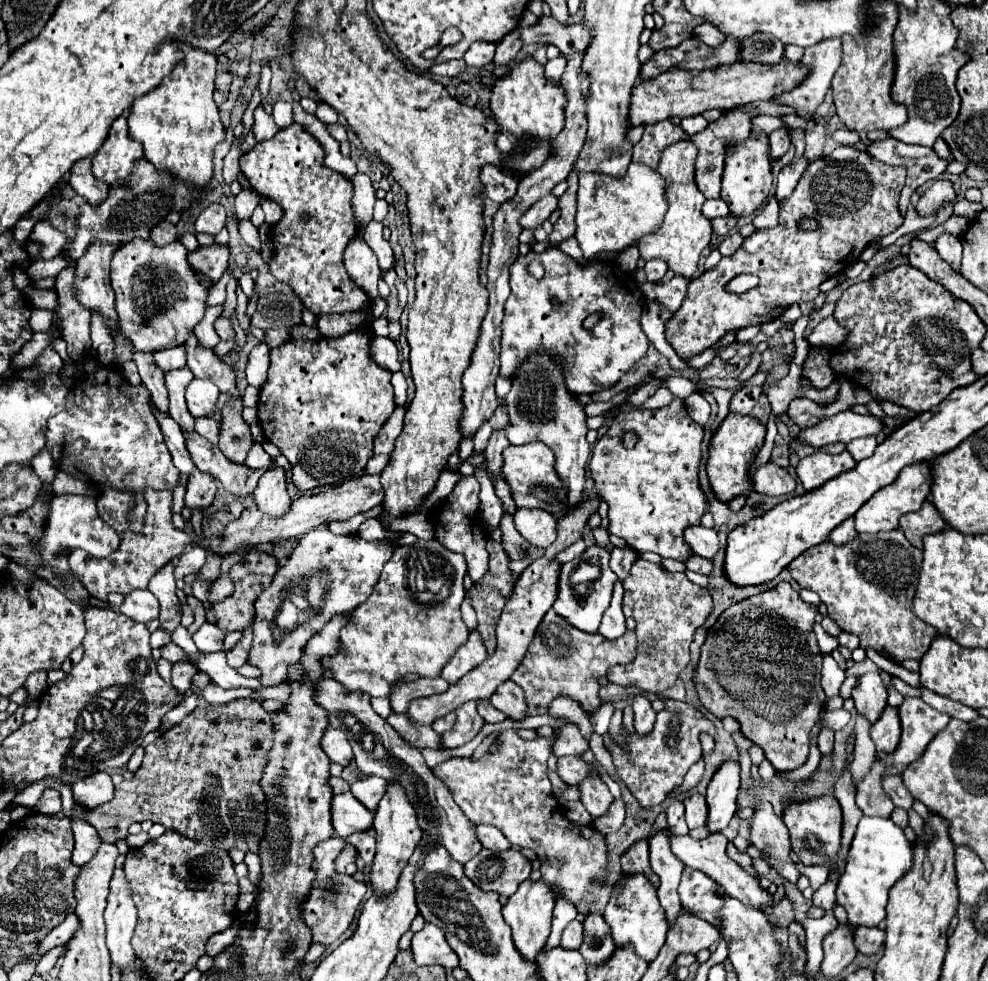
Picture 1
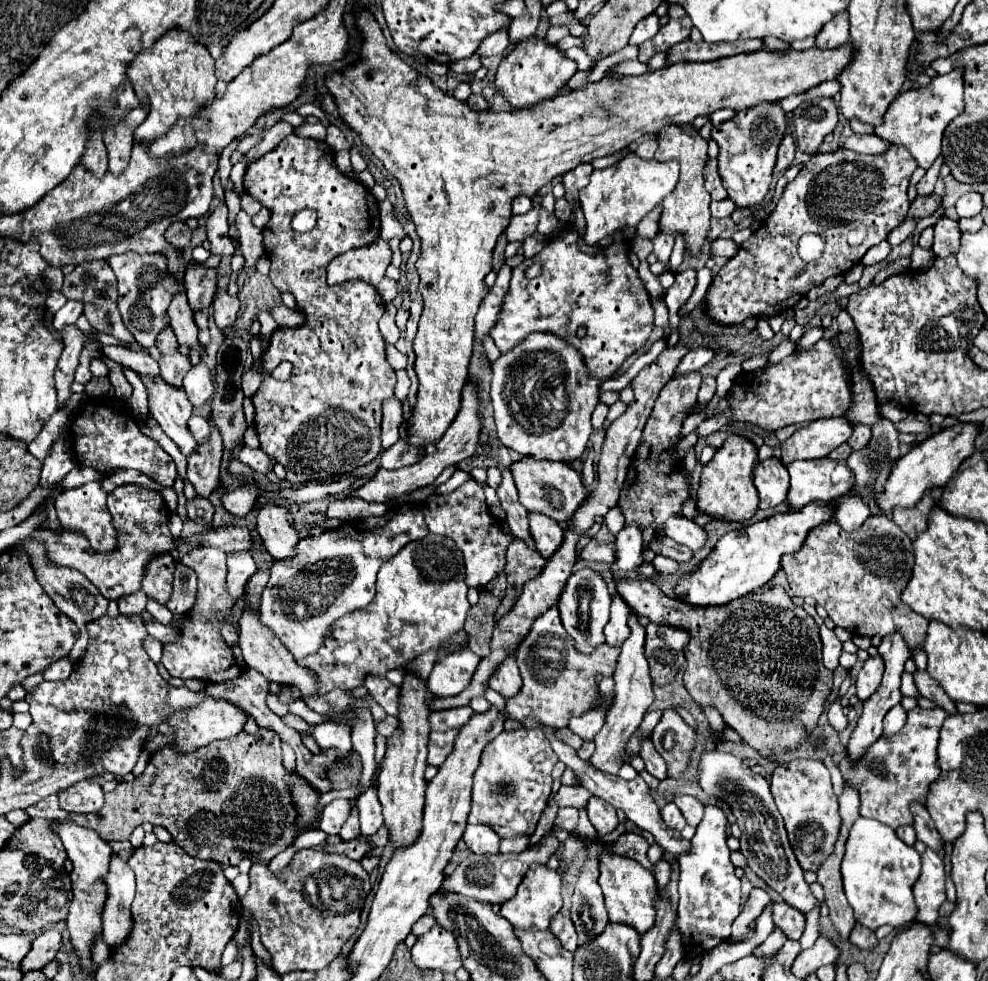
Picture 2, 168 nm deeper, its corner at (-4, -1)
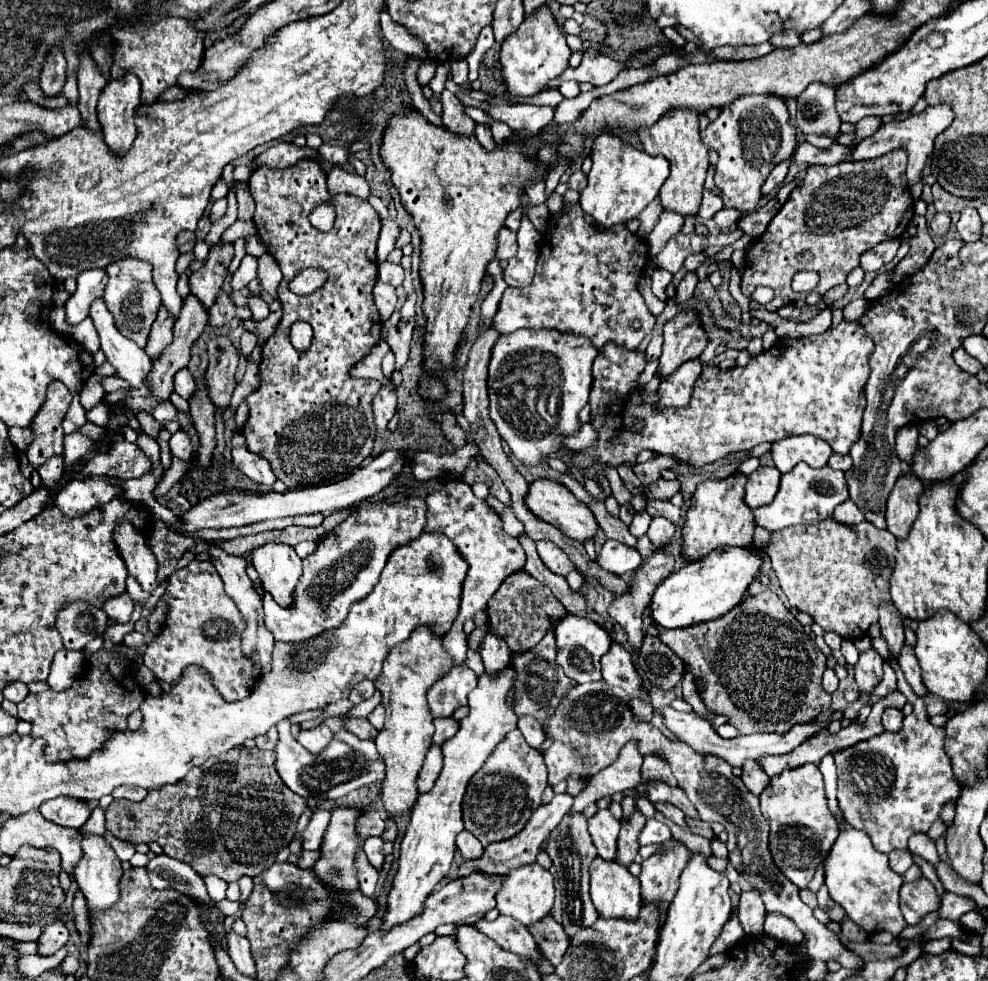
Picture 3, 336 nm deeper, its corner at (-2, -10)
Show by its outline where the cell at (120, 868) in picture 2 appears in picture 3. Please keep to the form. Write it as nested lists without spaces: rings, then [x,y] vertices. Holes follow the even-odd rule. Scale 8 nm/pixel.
[[[86,835],[82,839],[82,849],[84,849],[84,857],[82,857],[78,869],[74,869],[74,879],[78,883],[78,889],[88,899],[88,909],[94,913],[104,913],[110,907],[114,907],[120,899],[120,877],[122,877],[120,859],[110,849],[110,845],[104,841],[104,837]]]

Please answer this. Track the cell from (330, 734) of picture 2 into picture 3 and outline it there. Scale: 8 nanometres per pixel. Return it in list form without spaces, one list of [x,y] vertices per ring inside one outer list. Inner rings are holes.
[[[318,725],[314,729],[300,731],[298,735],[298,743],[304,745],[310,753],[322,753],[330,745],[332,739],[334,739],[334,733],[326,725]]]

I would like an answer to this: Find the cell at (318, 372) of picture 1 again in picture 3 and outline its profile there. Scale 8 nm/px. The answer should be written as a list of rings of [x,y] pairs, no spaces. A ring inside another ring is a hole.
[[[302,159],[286,169],[272,169],[268,165],[262,165],[252,173],[248,189],[256,201],[254,223],[258,237],[264,243],[268,243],[268,253],[278,261],[284,275],[278,287],[278,297],[284,315],[274,335],[262,347],[262,365],[260,365],[262,385],[256,393],[252,393],[246,399],[250,417],[242,433],[248,441],[248,449],[264,457],[272,465],[274,475],[288,489],[342,481],[342,477],[354,473],[362,465],[362,461],[370,457],[376,437],[372,399],[382,389],[382,383],[374,379],[350,379],[348,371],[372,351],[372,347],[380,341],[382,333],[382,319],[372,299],[372,287],[378,277],[378,267],[374,259],[376,259],[376,241],[380,233],[380,217],[372,209],[372,205],[364,199],[358,199],[348,193],[332,195],[326,187],[326,173],[322,165],[314,159]],[[328,199],[336,209],[336,221],[328,233],[322,233],[312,227],[308,215],[316,205]],[[308,267],[324,269],[330,277],[314,293],[298,297],[288,289],[288,283],[294,275],[298,275],[302,269]],[[296,321],[308,321],[314,329],[312,345],[308,347],[308,351],[294,349],[290,341],[290,325]]]

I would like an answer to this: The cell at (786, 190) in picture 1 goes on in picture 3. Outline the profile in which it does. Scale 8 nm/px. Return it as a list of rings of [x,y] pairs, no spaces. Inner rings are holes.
[[[810,83],[804,93],[798,95],[796,127],[804,135],[826,135],[836,139],[840,135],[840,117],[834,109],[836,87]]]

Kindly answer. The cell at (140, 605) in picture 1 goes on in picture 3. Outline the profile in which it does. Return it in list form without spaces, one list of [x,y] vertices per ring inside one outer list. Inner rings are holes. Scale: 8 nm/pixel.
[[[122,593],[122,597],[114,597],[108,599],[106,605],[102,607],[110,619],[114,619],[116,623],[128,623],[130,615],[134,611],[134,601],[128,597],[128,593]]]

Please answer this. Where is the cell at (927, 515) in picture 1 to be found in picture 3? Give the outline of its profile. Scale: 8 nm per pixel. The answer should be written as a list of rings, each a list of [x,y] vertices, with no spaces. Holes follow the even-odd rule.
[[[900,477],[892,489],[886,505],[888,531],[898,539],[906,539],[910,527],[918,517],[918,499],[924,493],[924,485],[912,477]]]

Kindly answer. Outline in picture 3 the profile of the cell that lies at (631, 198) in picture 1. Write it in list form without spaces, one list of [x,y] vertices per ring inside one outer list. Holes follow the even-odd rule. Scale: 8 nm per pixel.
[[[602,133],[594,139],[590,157],[594,165],[588,173],[586,189],[580,191],[580,207],[602,229],[610,229],[614,225],[636,219],[644,211],[644,207],[658,197],[660,187],[670,175],[670,163],[666,161],[666,157],[650,157],[644,151],[636,151],[612,133]]]

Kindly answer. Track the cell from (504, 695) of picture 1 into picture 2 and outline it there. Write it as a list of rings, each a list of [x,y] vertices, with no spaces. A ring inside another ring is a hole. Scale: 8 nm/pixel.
[[[510,652],[506,656],[506,660],[496,668],[492,680],[488,682],[492,690],[496,690],[498,694],[502,694],[506,700],[516,696],[520,692],[520,684],[522,684],[522,678],[520,678],[520,672],[518,672],[518,666],[516,666],[516,660],[514,660],[514,654]]]

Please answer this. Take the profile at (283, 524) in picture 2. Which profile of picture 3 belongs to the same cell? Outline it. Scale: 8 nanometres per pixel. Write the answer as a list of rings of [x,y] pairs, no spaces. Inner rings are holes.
[[[266,543],[252,551],[252,565],[260,573],[262,587],[280,605],[292,599],[292,591],[302,575],[302,559],[292,545]]]

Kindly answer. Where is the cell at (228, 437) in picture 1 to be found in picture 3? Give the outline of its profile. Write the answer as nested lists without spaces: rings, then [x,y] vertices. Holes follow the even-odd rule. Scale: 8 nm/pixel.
[[[214,337],[208,341],[208,357],[210,365],[206,371],[206,383],[212,405],[220,411],[230,405],[232,393],[236,389],[236,369],[240,355],[228,337]]]

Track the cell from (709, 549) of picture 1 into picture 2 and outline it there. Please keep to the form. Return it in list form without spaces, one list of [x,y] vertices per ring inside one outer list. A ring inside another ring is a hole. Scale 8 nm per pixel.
[[[676,516],[668,520],[668,524],[664,524],[664,536],[672,538],[678,544],[688,546],[690,550],[698,550],[706,542],[706,532],[684,516]]]

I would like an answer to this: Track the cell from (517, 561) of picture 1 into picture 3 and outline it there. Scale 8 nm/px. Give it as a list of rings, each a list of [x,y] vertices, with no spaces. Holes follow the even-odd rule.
[[[524,569],[506,577],[498,593],[494,593],[494,597],[488,601],[488,609],[490,609],[490,629],[500,639],[506,641],[512,653],[532,649],[532,645],[538,643],[540,637],[544,637],[550,625],[550,617],[564,617],[568,613],[564,605],[554,597],[554,593]]]

